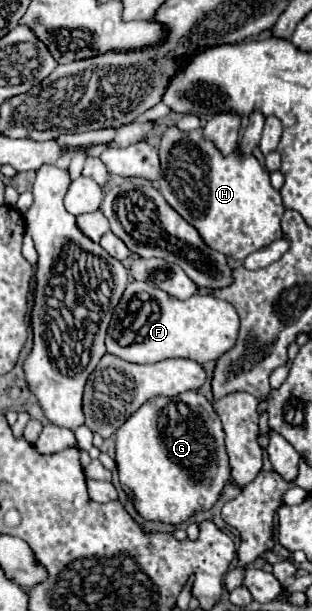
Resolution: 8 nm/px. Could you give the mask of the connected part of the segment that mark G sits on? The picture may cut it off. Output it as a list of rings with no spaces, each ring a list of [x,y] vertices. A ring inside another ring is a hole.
[[[186,391],[176,397],[176,407],[170,405],[172,399],[156,397],[116,431],[116,467],[120,487],[142,519],[180,525],[220,499],[230,479],[230,461],[222,423],[204,395]]]

